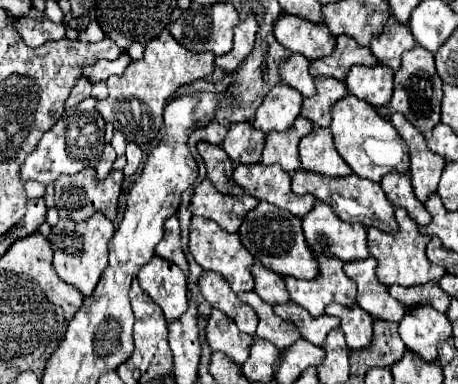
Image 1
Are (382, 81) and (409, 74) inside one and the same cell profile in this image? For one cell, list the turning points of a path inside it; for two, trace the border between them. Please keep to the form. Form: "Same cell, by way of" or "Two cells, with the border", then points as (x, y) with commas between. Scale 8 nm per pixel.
Two cells, with the border (377, 108), (382, 107), (382, 105), (385, 105), (386, 103), (389, 103), (389, 100), (392, 99), (395, 72)

